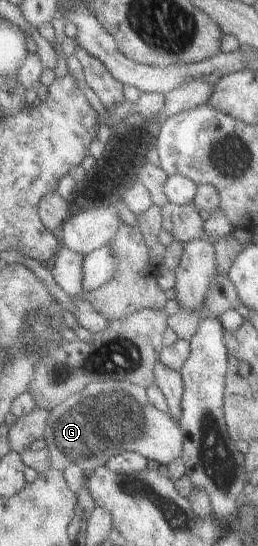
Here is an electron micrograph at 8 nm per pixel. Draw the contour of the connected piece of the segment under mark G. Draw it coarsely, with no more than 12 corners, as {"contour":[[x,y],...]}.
{"contour":[[87,383],[50,409],[50,468],[104,465],[121,451],[163,468],[176,421],[143,386]]}

